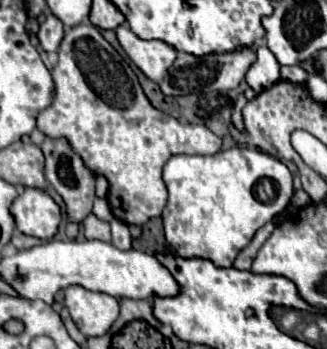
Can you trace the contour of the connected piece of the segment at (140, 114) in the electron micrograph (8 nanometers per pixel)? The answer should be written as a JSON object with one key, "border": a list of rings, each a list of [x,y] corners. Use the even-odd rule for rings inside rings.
{"border":[[[78,24],[78,26],[66,30],[64,40],[62,40],[60,50],[58,50],[58,64],[56,64],[54,70],[52,70],[52,80],[54,80],[54,86],[56,86],[56,98],[54,98],[54,102],[52,102],[46,110],[42,110],[42,112],[38,114],[38,130],[42,130],[42,132],[44,132],[46,136],[50,136],[50,138],[60,138],[60,136],[68,138],[68,142],[72,142],[74,150],[84,158],[84,164],[86,164],[94,174],[102,174],[102,176],[108,178],[108,182],[110,182],[108,200],[110,200],[112,214],[114,214],[116,218],[120,218],[122,222],[126,222],[126,224],[144,224],[144,222],[148,222],[150,218],[162,214],[162,210],[164,210],[164,206],[166,206],[166,196],[168,196],[166,186],[164,186],[164,182],[162,182],[162,166],[168,162],[170,156],[174,156],[174,154],[216,154],[216,152],[222,148],[222,138],[216,136],[216,134],[214,134],[212,130],[208,130],[206,126],[202,126],[202,124],[182,124],[182,122],[178,122],[176,118],[172,118],[172,116],[168,116],[168,114],[164,114],[164,112],[160,112],[160,110],[156,110],[156,108],[146,100],[146,96],[144,96],[144,92],[142,92],[142,88],[140,88],[140,84],[138,84],[138,78],[136,78],[136,74],[132,72],[130,64],[122,60],[122,56],[102,38],[102,34],[98,32],[98,28],[92,26],[92,24]],[[84,70],[90,70],[90,78],[84,76]]]}

